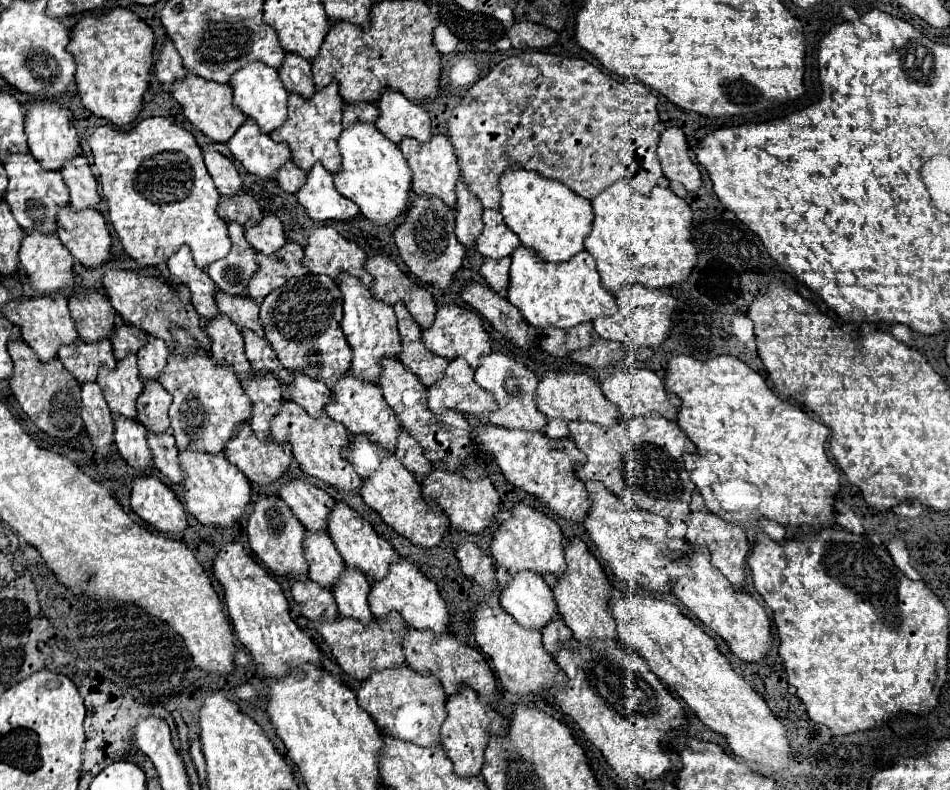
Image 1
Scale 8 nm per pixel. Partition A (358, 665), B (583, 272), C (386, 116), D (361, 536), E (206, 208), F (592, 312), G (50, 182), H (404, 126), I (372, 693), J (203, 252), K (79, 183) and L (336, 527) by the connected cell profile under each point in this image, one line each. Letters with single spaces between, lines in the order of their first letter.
A
B F
C H
D L
E J
G
I
K

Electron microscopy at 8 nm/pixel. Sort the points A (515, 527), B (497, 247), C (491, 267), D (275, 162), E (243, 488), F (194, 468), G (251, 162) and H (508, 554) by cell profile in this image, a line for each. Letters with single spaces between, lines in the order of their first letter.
A H
B
C
D G
E F

